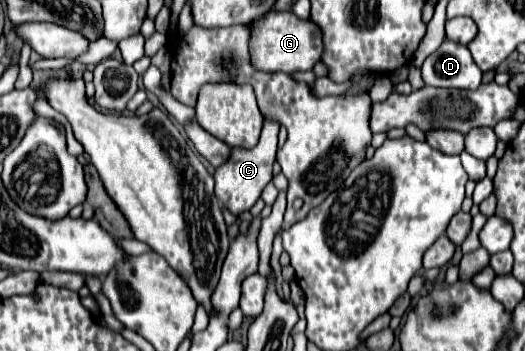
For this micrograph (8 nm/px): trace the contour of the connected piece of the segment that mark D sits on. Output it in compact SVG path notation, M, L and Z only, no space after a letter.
M445 40L423 64L423 82L437 88L477 88L481 84L481 70L473 62L469 48Z

